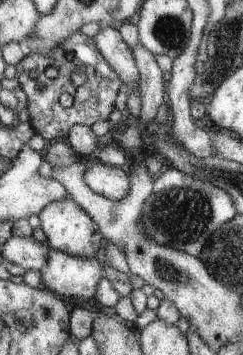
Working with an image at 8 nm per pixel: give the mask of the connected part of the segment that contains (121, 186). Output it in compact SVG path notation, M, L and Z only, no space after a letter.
M94 159L92 166L84 172L84 182L92 192L114 201L128 195L130 177L122 167L96 162Z

